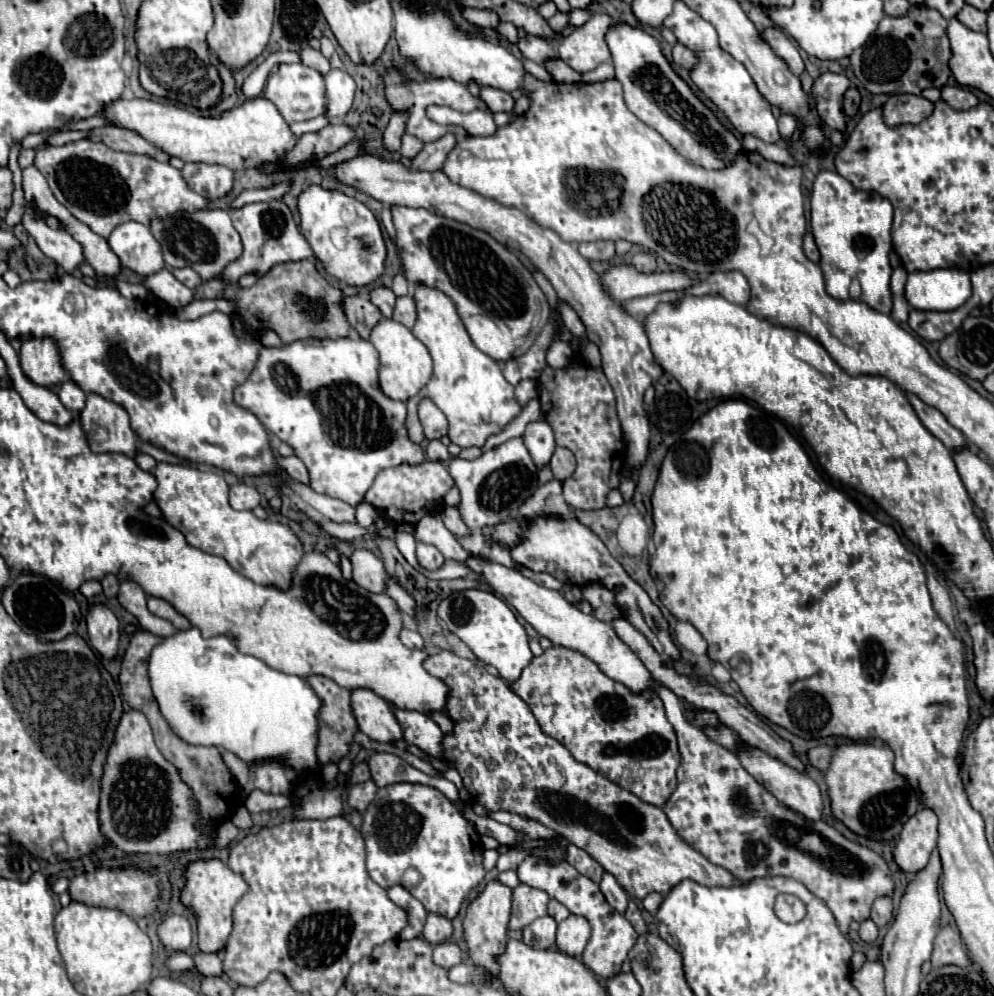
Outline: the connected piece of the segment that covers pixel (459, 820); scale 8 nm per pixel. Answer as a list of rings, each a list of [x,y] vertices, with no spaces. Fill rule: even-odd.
[[[390,784],[378,790],[374,802],[362,814],[366,840],[366,868],[384,888],[400,884],[408,868],[420,872],[420,884],[410,892],[428,912],[454,918],[468,892],[484,880],[482,844],[474,826],[442,792],[422,784]]]

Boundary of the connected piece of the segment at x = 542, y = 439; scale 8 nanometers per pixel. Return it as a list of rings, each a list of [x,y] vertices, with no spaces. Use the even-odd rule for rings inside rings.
[[[544,420],[530,422],[524,432],[524,446],[528,448],[536,468],[544,468],[550,462],[554,448],[556,448],[554,432],[552,432],[550,424]]]

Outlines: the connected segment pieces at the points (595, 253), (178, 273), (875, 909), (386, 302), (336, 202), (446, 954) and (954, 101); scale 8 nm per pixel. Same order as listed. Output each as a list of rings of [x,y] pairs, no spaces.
[[[612,240],[584,242],[578,246],[578,250],[586,260],[612,260],[614,258],[614,242]]]
[[[180,268],[180,270],[172,270],[172,274],[184,284],[184,286],[188,286],[188,288],[196,288],[198,284],[200,284],[200,276],[192,270],[192,268]]]
[[[878,896],[872,904],[872,910],[870,910],[870,918],[874,920],[874,924],[886,926],[886,924],[892,922],[892,916],[894,916],[892,898],[890,896]]]
[[[388,286],[374,288],[374,290],[370,292],[370,300],[380,308],[380,312],[382,312],[386,318],[392,316],[392,308],[394,308],[396,296],[394,296],[394,292],[392,292]]]
[[[308,186],[298,196],[298,212],[300,232],[328,274],[350,286],[366,286],[382,274],[386,246],[382,240],[380,224],[362,202],[346,196],[340,190]]]
[[[442,942],[434,946],[434,962],[442,968],[452,968],[462,962],[462,950],[456,942]]]
[[[944,86],[942,100],[956,110],[970,110],[978,104],[978,98],[968,88],[960,88],[960,86]]]

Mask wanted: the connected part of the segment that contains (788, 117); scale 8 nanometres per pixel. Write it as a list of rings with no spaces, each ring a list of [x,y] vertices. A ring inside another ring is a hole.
[[[782,114],[778,120],[780,120],[780,134],[782,134],[782,138],[792,136],[792,132],[798,126],[798,118],[794,114]]]

